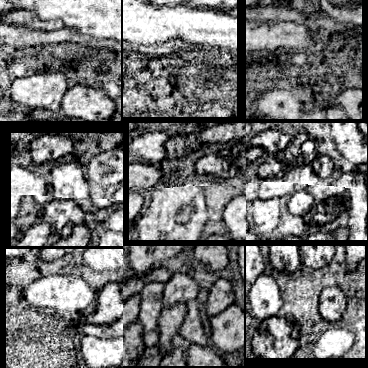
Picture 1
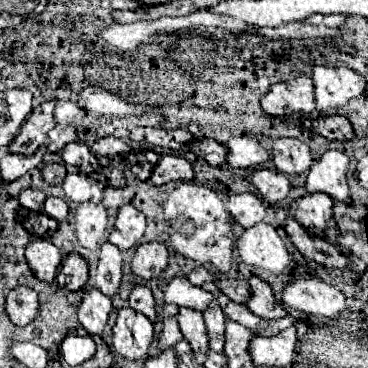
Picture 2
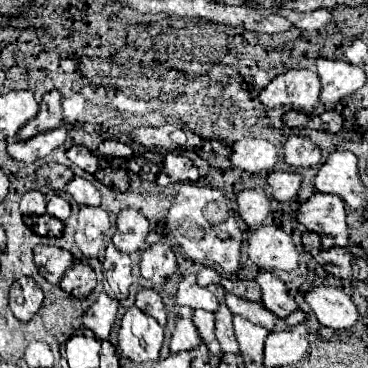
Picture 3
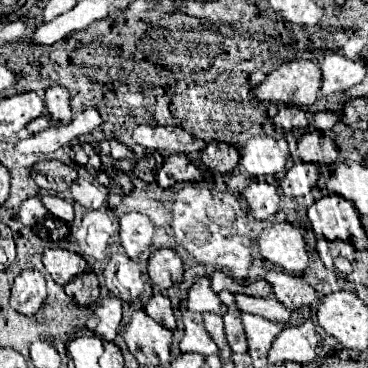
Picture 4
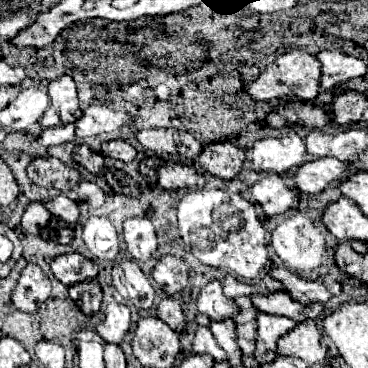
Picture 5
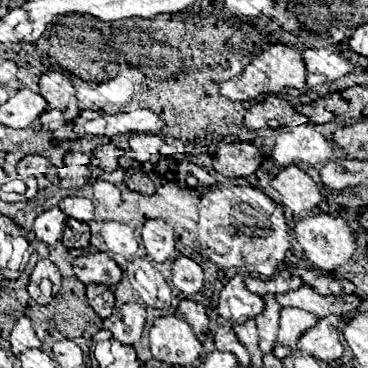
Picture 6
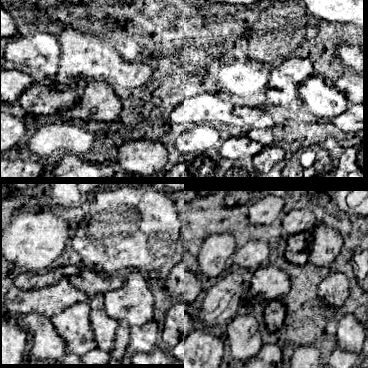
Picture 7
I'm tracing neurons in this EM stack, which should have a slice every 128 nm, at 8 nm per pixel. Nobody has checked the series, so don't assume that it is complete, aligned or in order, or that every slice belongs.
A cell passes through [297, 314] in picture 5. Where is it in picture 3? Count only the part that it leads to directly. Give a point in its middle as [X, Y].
[252, 311]

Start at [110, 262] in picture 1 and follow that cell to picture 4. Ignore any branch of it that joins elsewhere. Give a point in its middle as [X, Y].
[284, 245]

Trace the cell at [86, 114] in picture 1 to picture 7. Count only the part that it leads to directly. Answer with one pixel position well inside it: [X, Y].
[81, 54]

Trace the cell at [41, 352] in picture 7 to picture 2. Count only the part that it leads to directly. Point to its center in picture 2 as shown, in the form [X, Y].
[265, 351]

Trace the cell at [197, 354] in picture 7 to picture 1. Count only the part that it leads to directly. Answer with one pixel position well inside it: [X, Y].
[230, 331]

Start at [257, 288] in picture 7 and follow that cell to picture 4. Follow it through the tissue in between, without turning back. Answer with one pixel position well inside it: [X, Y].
[62, 265]

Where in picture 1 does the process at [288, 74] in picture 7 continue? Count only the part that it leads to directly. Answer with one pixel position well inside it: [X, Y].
[353, 148]

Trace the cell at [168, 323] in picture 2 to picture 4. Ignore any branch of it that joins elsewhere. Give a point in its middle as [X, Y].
[195, 340]

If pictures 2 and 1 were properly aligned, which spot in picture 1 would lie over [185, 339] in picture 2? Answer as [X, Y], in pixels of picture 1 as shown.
[169, 335]

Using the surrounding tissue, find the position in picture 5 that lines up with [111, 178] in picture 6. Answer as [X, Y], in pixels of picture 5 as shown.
[99, 181]

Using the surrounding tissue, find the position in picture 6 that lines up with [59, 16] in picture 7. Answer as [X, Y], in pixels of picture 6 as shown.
[297, 27]

